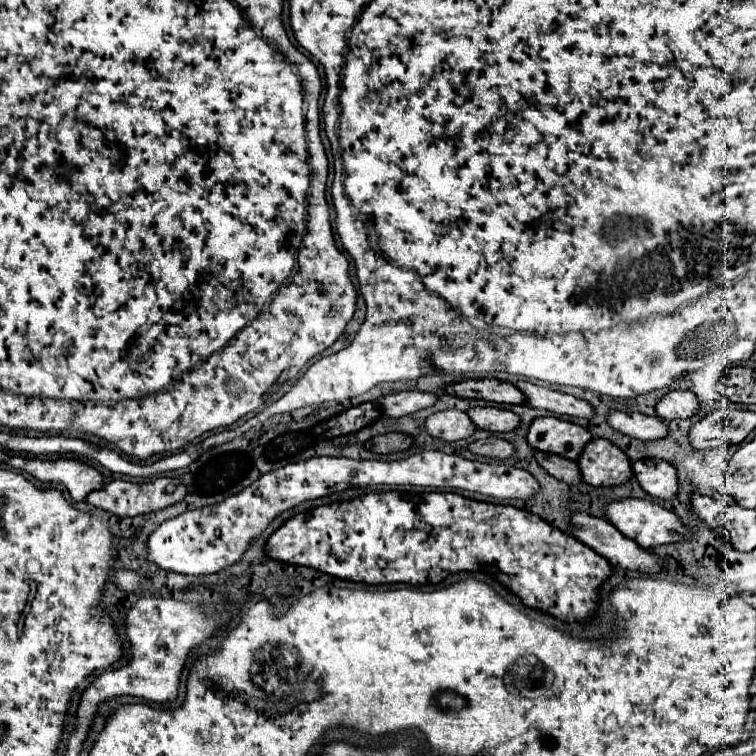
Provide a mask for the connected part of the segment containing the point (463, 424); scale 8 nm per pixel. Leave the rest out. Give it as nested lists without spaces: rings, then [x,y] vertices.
[[[443,410],[443,412],[437,412],[437,414],[427,418],[425,428],[427,428],[427,432],[431,436],[443,438],[447,442],[469,438],[477,430],[477,426],[467,416],[467,412],[461,412],[461,410]]]

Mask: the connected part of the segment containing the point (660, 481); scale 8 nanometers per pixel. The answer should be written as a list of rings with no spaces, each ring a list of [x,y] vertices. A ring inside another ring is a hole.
[[[657,458],[639,460],[633,464],[639,486],[659,500],[673,500],[677,496],[677,470],[673,464]]]

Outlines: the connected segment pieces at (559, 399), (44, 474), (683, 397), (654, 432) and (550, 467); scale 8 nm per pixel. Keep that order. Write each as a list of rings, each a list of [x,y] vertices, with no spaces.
[[[517,382],[517,388],[527,396],[527,406],[531,408],[543,408],[555,414],[565,414],[565,416],[577,416],[577,418],[593,418],[595,408],[581,398],[575,398],[571,394],[563,394],[545,386],[537,386],[533,382]]]
[[[13,456],[9,460],[9,466],[13,466],[19,472],[27,472],[41,482],[65,484],[71,498],[77,502],[85,500],[89,492],[105,486],[105,478],[93,466],[71,458],[41,460],[41,458]]]
[[[671,390],[667,392],[657,404],[657,416],[671,420],[671,418],[691,418],[699,410],[699,398],[689,390]]]
[[[611,412],[609,426],[637,440],[659,440],[669,434],[665,422],[657,416],[643,416],[639,412]]]
[[[537,452],[537,462],[541,464],[541,468],[545,468],[551,476],[555,476],[557,480],[563,480],[567,484],[579,484],[581,482],[581,472],[579,472],[579,464],[557,456],[557,454],[549,454],[549,452]]]

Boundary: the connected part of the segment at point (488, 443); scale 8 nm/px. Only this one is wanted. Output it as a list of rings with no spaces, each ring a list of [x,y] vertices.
[[[487,438],[487,440],[477,440],[469,446],[469,450],[477,456],[485,456],[485,458],[499,458],[499,460],[505,460],[509,456],[515,454],[515,448],[511,442],[503,440],[503,438]]]

